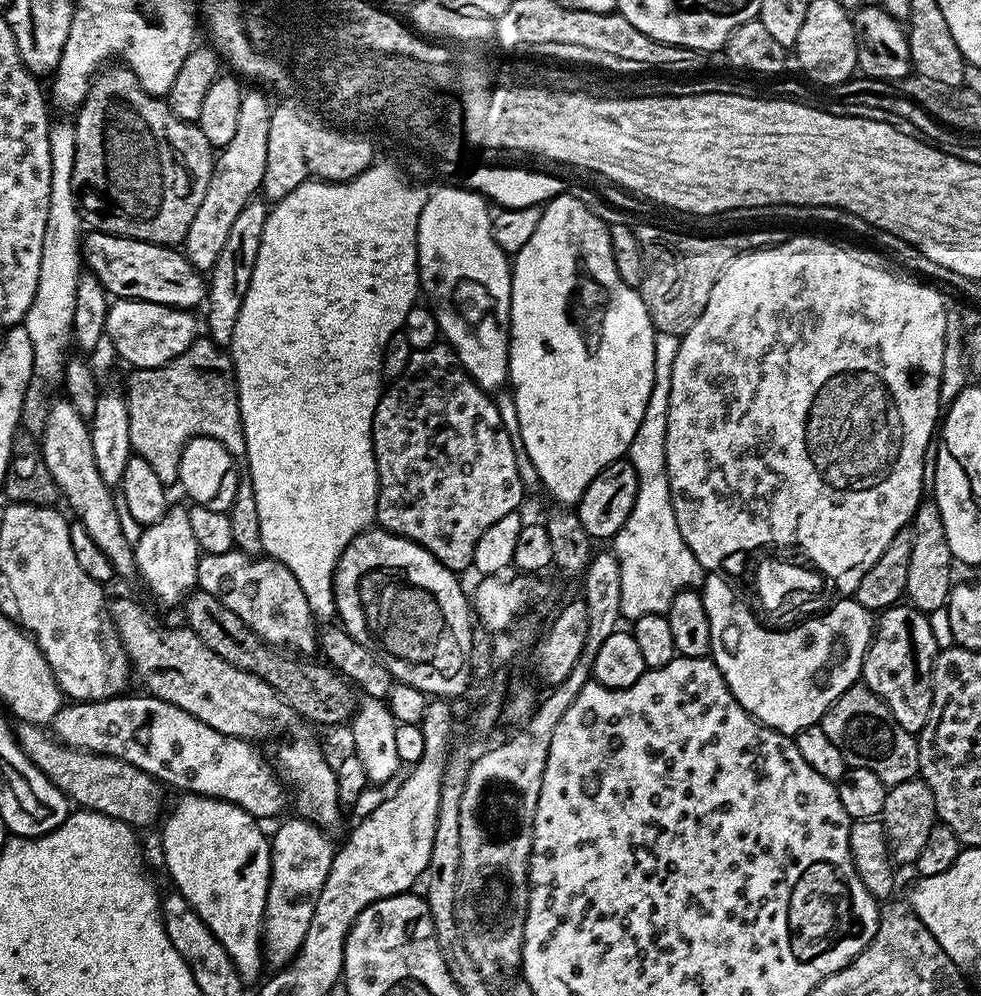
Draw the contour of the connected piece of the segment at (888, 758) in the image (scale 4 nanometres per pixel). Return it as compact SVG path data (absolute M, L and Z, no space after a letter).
M857 682L846 689L826 710L819 726L826 730L830 742L842 750L842 758L849 768L874 770L874 774L889 786L917 779L920 770L917 737L898 726L886 702L871 692L867 684Z

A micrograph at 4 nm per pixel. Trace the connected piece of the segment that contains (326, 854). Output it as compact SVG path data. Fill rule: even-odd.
M303 818L288 820L276 833L271 833L270 847L270 886L266 894L266 910L264 911L264 926L262 929L262 956L265 961L273 964L273 969L279 970L291 964L306 938L306 930L310 930L310 918L314 918L316 896L322 894L322 886L326 882L326 874L330 874L334 844L328 841L329 833L319 828L317 824Z

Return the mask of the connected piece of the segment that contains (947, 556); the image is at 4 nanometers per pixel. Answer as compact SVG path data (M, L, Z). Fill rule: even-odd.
M921 499L915 514L912 515L910 527L912 545L910 546L910 571L906 574L906 600L913 608L930 614L947 605L948 592L954 583L952 577L954 557L950 550L950 542L946 542L946 526L942 526L942 514L938 510L935 499Z

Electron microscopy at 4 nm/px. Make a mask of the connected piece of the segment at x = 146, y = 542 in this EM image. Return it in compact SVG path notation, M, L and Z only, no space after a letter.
M169 507L168 512L162 514L162 518L158 518L158 522L147 525L141 531L134 551L139 579L144 579L145 586L162 603L179 605L184 597L197 587L196 571L202 553L198 542L194 542L187 507Z

